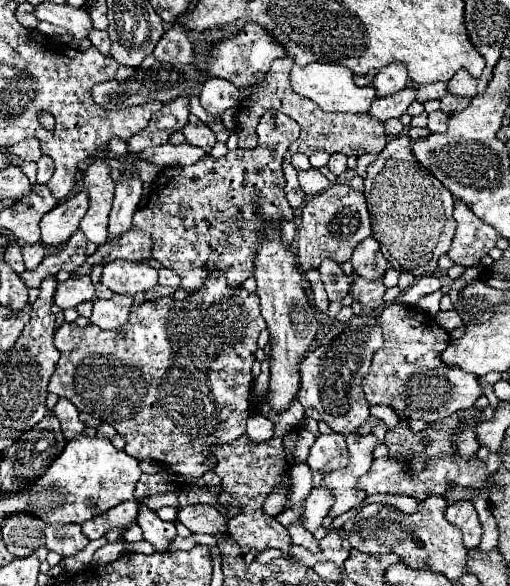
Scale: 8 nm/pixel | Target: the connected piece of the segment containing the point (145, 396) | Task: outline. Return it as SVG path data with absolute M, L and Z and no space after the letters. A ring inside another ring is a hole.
M214 271L202 289L194 293L194 303L192 299L176 301L172 297L160 297L134 305L128 323L114 331L104 331L96 325L80 329L76 323L58 327L54 345L60 351L60 361L50 377L48 391L70 399L78 411L114 425L116 433L124 435L124 451L128 455L158 461L170 473L194 483L196 477L202 477L216 465L210 459L212 445L232 443L246 433L250 415L248 393L254 383L250 369L258 349L256 339L264 329L258 295L248 293L244 287L228 287L222 271Z

